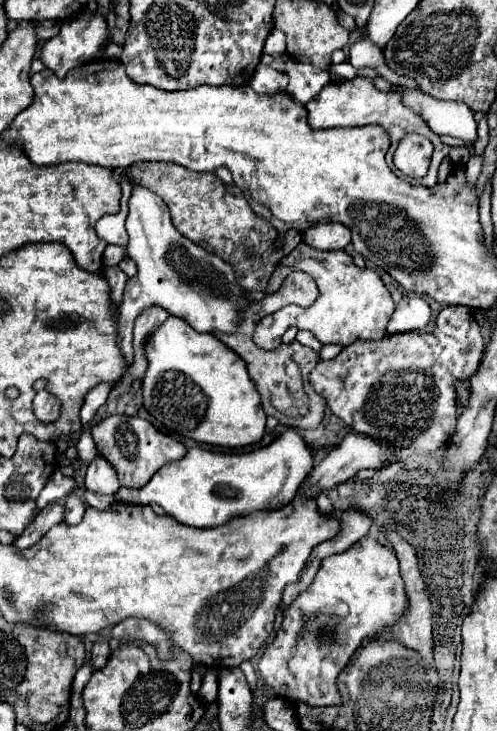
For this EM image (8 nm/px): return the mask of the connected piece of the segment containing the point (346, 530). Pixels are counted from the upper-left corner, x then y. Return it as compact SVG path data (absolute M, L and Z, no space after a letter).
M356 509L344 511L340 515L340 531L334 537L330 537L328 541L322 541L320 545L316 545L316 549L312 549L312 557L308 559L308 565L304 567L304 573L300 573L300 581L284 587L284 593L282 593L284 607L288 607L298 597L298 593L302 593L314 581L320 561L324 557L350 549L356 541L360 541L368 533L370 525L372 525L372 521L368 515L364 515Z

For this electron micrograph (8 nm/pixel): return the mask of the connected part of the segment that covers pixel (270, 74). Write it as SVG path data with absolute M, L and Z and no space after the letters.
M262 63L256 67L256 73L250 83L250 87L256 93L282 93L286 91L286 85L288 85L288 75L282 69L274 69Z

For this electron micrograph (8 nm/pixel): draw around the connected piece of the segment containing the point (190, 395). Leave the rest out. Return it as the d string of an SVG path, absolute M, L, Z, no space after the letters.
M170 315L144 343L144 357L148 361L142 381L144 407L168 431L218 447L244 447L262 439L266 429L266 413L260 405L260 395L248 377L244 361L212 333L200 333L184 319Z

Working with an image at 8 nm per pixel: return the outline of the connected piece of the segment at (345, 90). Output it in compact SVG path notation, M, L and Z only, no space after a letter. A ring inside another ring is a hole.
M356 77L352 81L346 81L346 83L328 83L306 107L308 111L308 125L312 129L330 129L330 127L354 127L354 125L380 125L388 137L390 137L390 149L386 153L386 163L388 167L398 173L398 169L394 167L393 155L394 155L394 143L398 143L406 133L420 133L424 137L428 137L434 146L428 175L422 177L420 185L426 187L433 187L438 182L438 172L440 167L440 161L448 155L450 147L444 145L440 141L438 135L434 135L428 125L420 119L420 115L416 115L414 111L410 111L408 107L402 105L400 97L396 93L388 93L388 91L380 91L374 87L372 79L368 77Z

